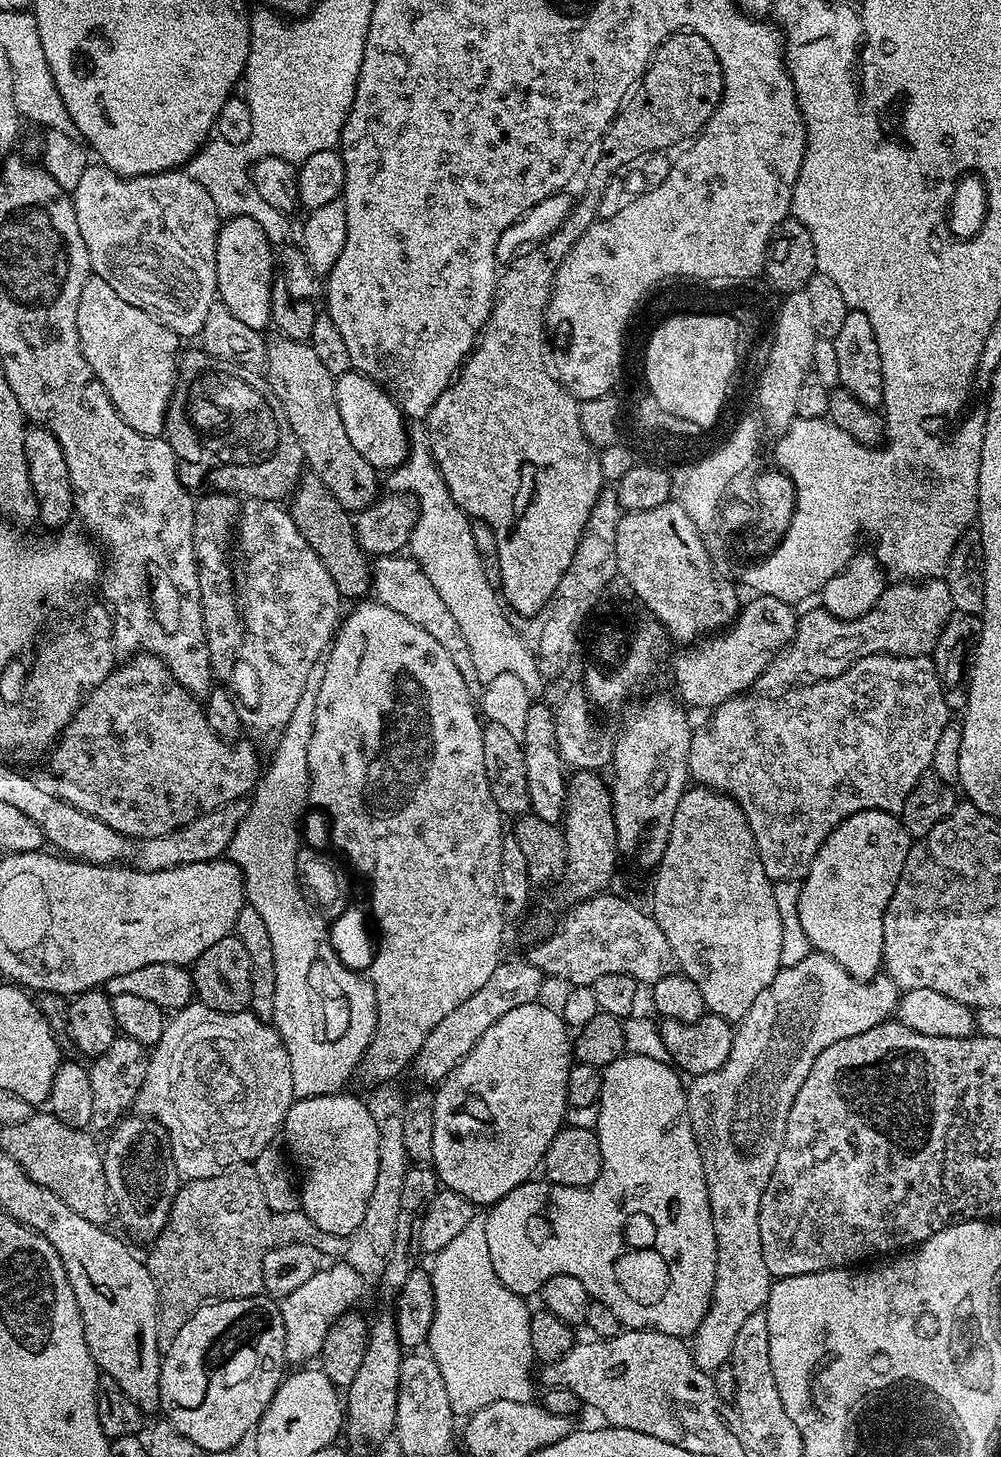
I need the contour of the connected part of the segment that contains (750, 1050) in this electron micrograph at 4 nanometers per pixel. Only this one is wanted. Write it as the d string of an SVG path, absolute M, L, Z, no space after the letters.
M810 954L806 958L802 958L802 962L798 962L789 968L781 967L770 982L770 986L766 986L766 990L762 990L762 994L758 994L758 998L754 998L754 1006L750 1006L750 1010L746 1010L744 1019L735 1025L732 1033L730 1058L726 1058L724 1065L710 1074L702 1074L695 1077L691 1081L692 1084L689 1083L687 1085L688 1117L692 1123L692 1133L696 1139L696 1145L700 1148L702 1170L706 1174L706 1186L708 1187L708 1197L710 1198L710 1214L712 1215L714 1238L716 1239L716 1273L714 1274L712 1305L708 1307L708 1313L702 1318L702 1322L690 1337L692 1361L695 1362L696 1367L701 1368L704 1372L715 1373L715 1368L720 1368L723 1364L725 1367L731 1361L734 1337L738 1334L738 1329L742 1326L742 1322L746 1322L746 1318L750 1314L761 1311L768 1303L768 1295L772 1289L774 1277L766 1270L766 1262L762 1262L762 1238L758 1234L758 1210L760 1209L760 1199L764 1193L764 1187L774 1170L774 1162L778 1162L778 1150L782 1146L784 1127L786 1126L786 1118L790 1114L790 1106L794 1102L794 1098L798 1094L806 1074L810 1072L810 1066L814 1066L818 1054L822 1054L822 1050L826 1050L826 1046L830 1046L847 1036L862 1034L874 1026L885 1023L895 1011L897 999L897 986L886 974L877 974L871 980L855 980L849 972L842 971L830 957Z

